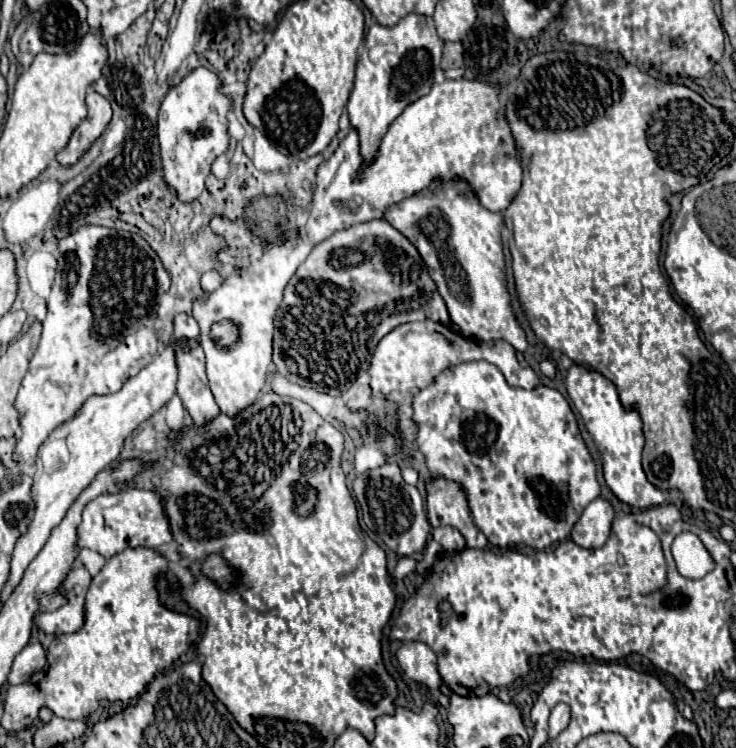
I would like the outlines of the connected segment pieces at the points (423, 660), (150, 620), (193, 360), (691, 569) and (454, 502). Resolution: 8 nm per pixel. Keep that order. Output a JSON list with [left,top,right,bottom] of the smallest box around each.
[[397,642,441,690],[1,548,199,732],[177,346,219,428],[673,532,715,579],[427,480,487,550]]

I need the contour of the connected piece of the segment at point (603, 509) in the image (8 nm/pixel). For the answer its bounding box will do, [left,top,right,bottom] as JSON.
[571,498,615,548]

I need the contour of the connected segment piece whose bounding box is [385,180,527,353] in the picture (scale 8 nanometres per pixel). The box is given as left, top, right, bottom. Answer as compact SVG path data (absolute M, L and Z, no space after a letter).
M449 180L449 184L433 182L423 192L387 208L385 220L417 246L421 258L429 266L429 276L437 282L439 294L443 296L449 308L451 322L457 324L463 330L463 334L481 342L507 340L515 350L521 350L522 353L526 351L527 336L515 318L505 280L505 256L501 244L503 216L497 212L489 212L487 208L481 208L469 184L461 180Z

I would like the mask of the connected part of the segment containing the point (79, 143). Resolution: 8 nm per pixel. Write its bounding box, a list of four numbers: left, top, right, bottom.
[57,88,111,166]

